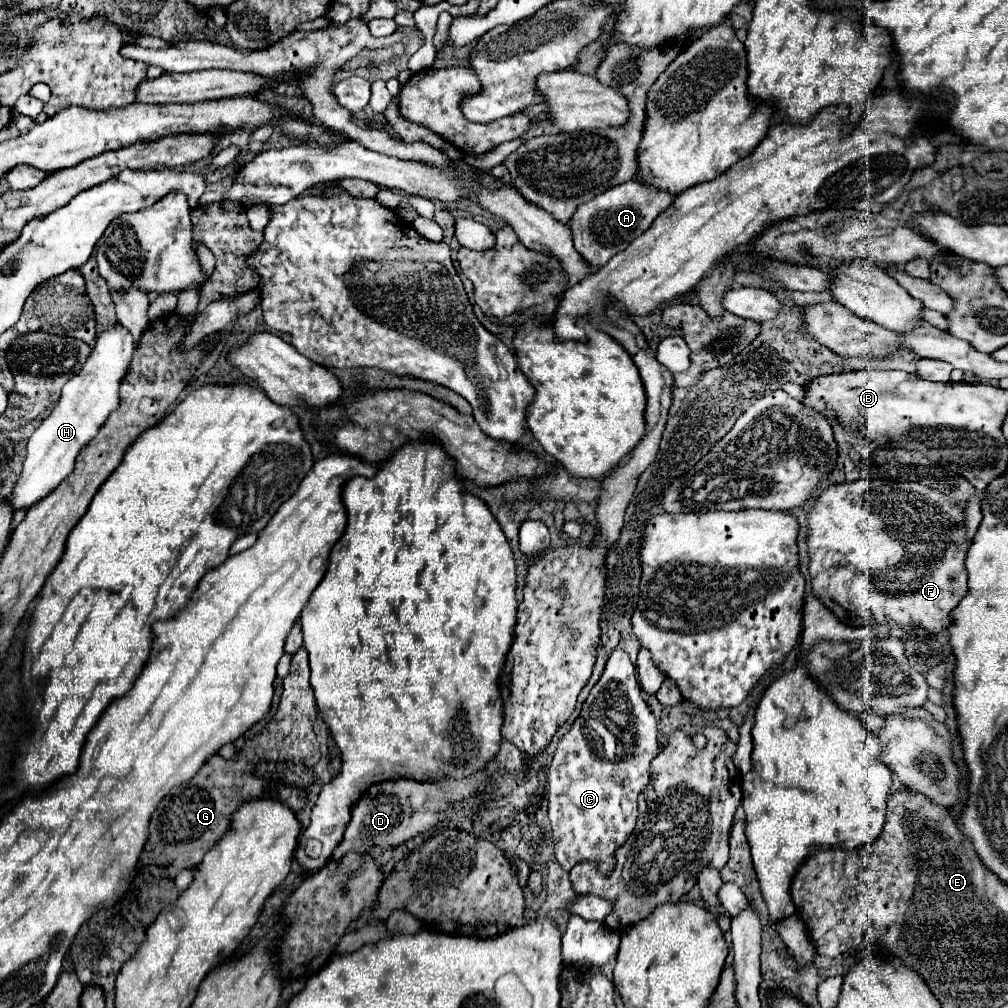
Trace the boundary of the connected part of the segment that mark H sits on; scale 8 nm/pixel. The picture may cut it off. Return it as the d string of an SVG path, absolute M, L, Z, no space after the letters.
M120 323L110 325L104 335L96 339L96 347L82 371L64 385L56 409L42 421L28 441L28 455L10 495L12 511L28 511L72 473L80 449L96 437L104 421L120 407L120 383L128 373L134 349L136 345L130 331Z

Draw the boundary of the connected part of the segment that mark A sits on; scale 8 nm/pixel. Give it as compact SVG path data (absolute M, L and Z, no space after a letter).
M628 181L612 187L612 191L604 191L596 199L582 203L570 221L576 251L596 267L606 265L616 253L624 251L634 239L638 239L652 221L674 203L674 199L676 195L660 191L658 187L646 187L638 181Z

